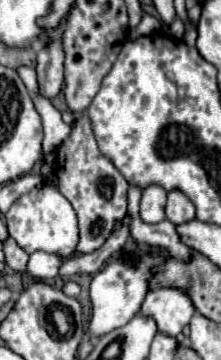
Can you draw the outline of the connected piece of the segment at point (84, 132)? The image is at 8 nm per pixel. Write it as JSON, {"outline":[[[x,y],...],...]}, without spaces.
{"outline":[[[82,115],[74,123],[72,135],[60,143],[56,149],[56,177],[58,177],[58,191],[72,203],[78,223],[80,223],[80,243],[78,253],[92,253],[104,245],[104,241],[114,231],[116,221],[126,217],[126,193],[128,181],[122,173],[100,153],[90,119]]]}

